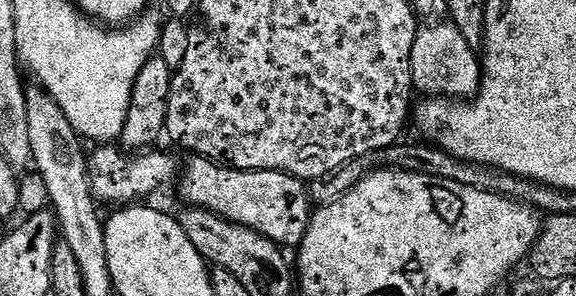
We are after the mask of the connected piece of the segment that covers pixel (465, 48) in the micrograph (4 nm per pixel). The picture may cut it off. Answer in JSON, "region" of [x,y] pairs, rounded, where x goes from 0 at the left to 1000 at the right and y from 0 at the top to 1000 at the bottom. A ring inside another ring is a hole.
{"region":[[[762,71],[729,101],[717,139],[714,277],[734,328],[760,328],[785,341],[811,341],[832,318],[835,291],[835,199],[807,139],[790,81]]]}

